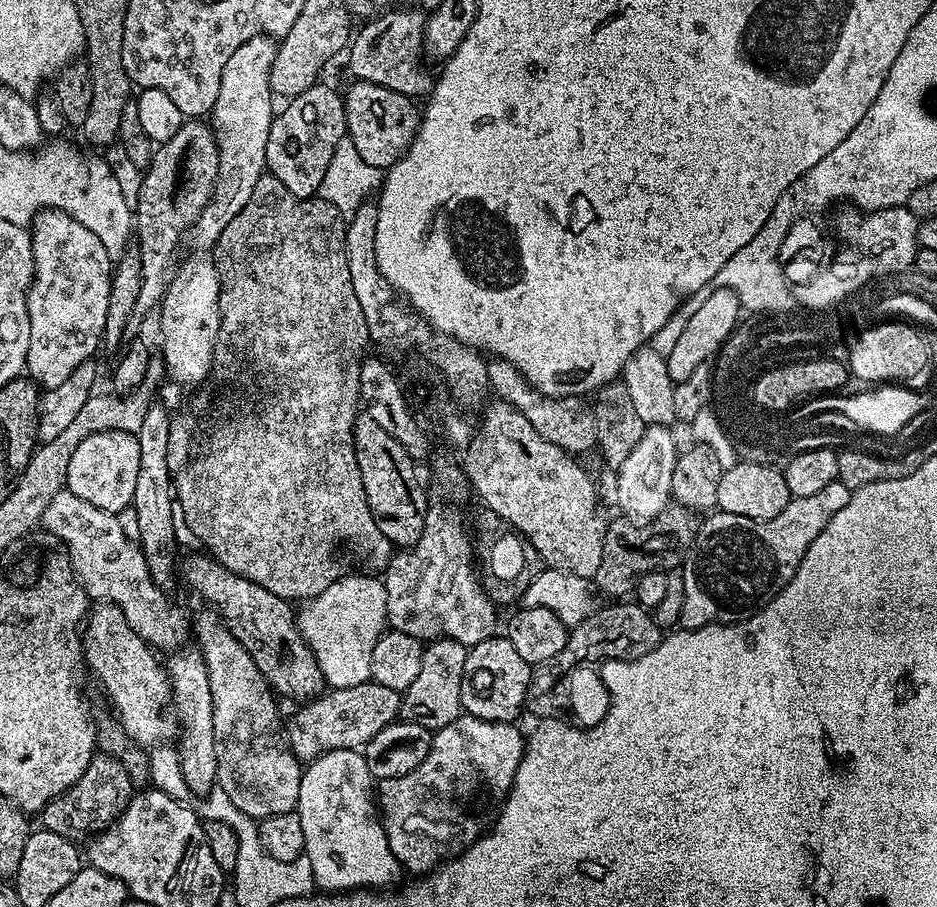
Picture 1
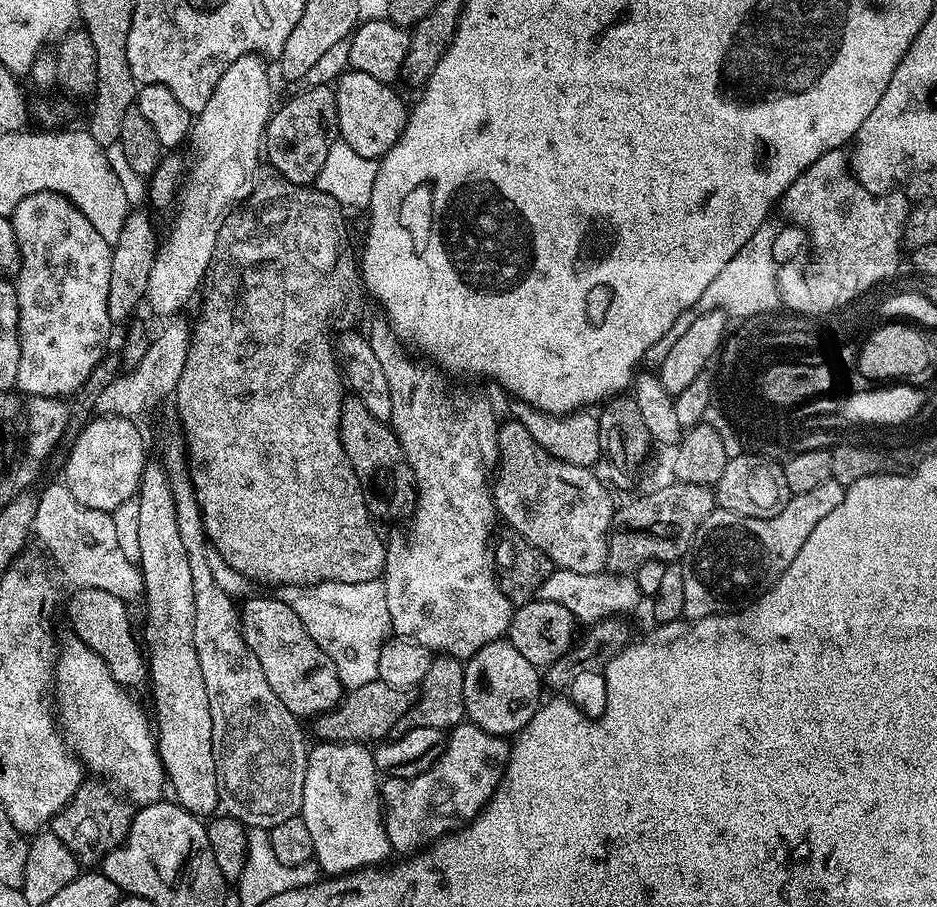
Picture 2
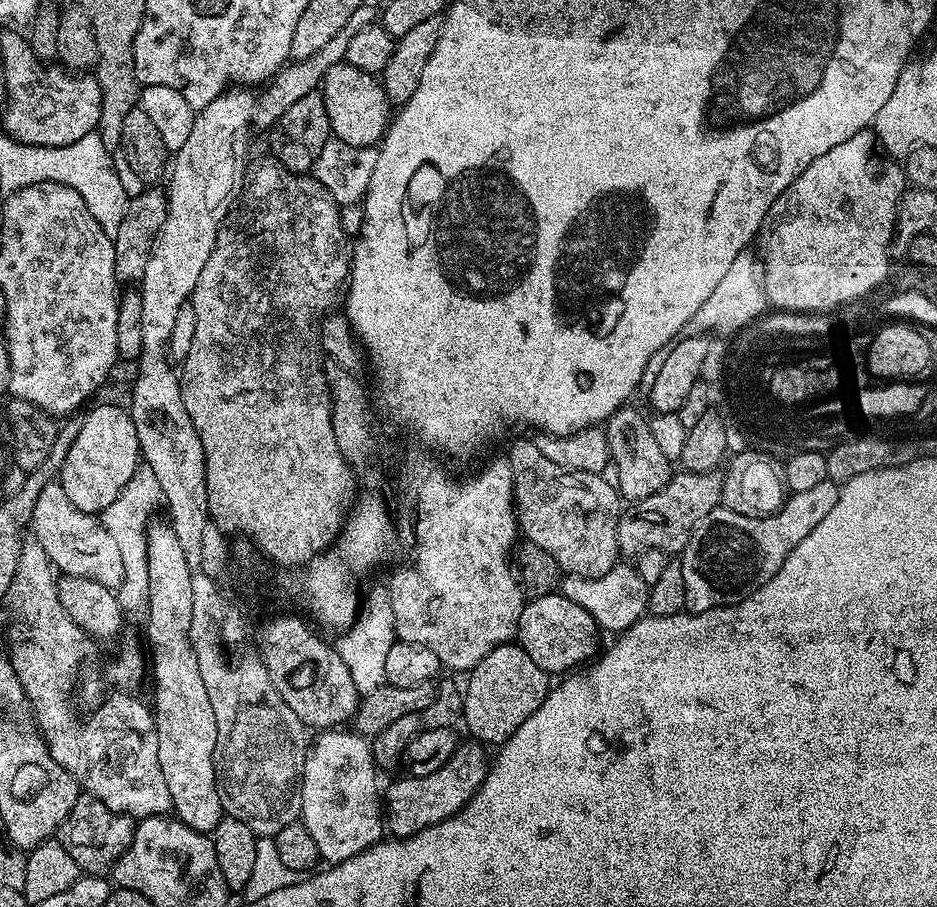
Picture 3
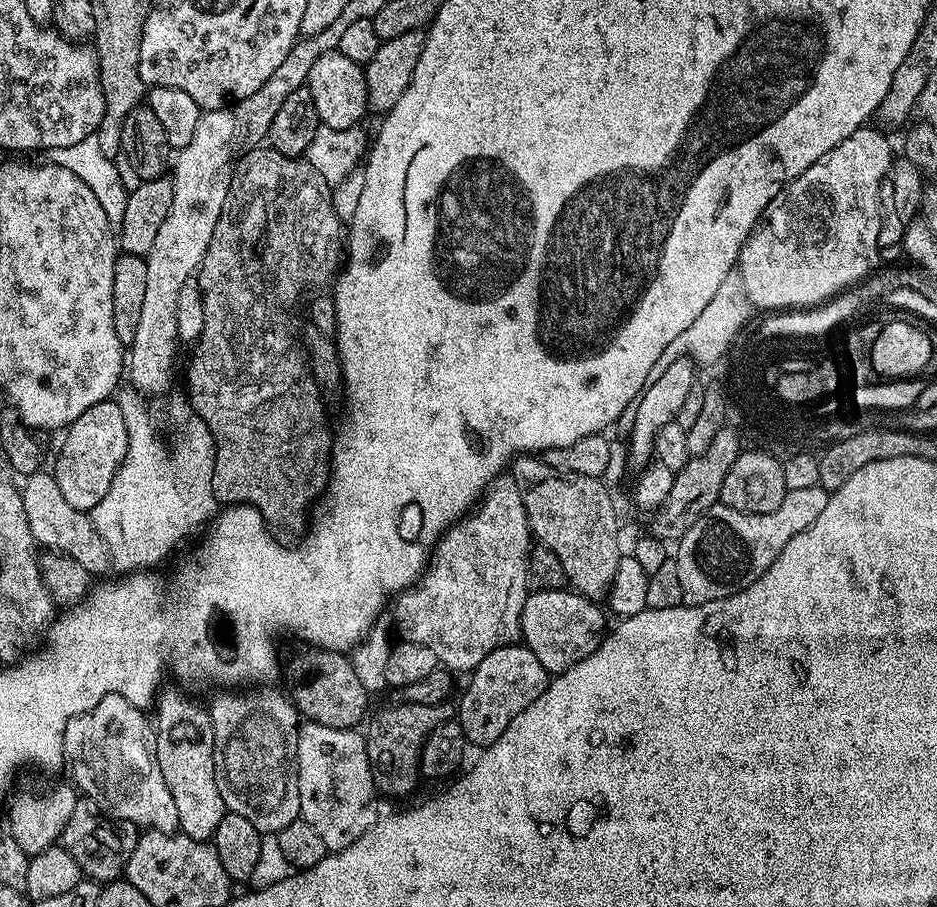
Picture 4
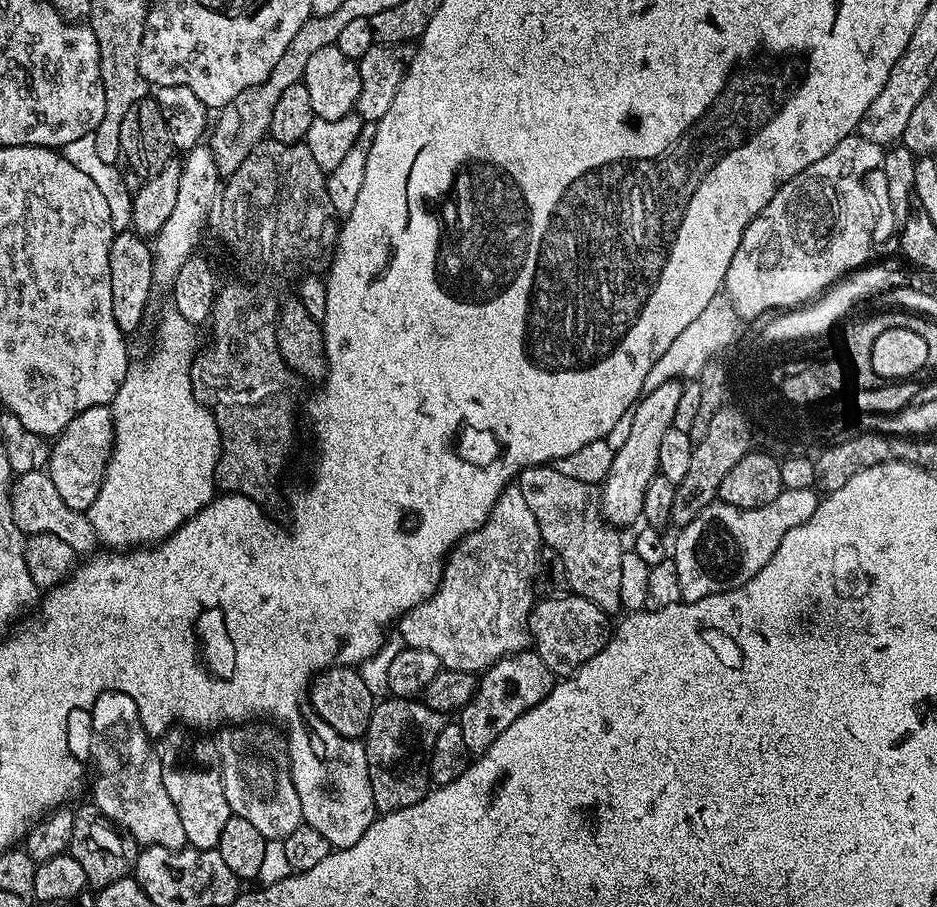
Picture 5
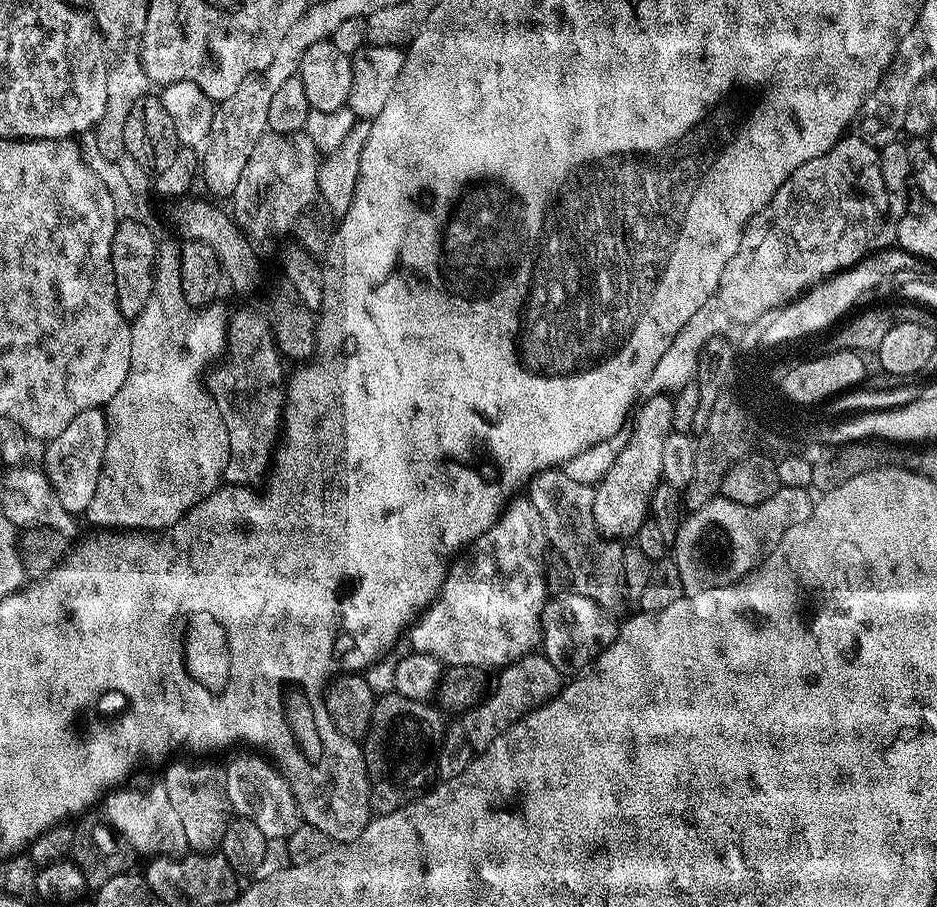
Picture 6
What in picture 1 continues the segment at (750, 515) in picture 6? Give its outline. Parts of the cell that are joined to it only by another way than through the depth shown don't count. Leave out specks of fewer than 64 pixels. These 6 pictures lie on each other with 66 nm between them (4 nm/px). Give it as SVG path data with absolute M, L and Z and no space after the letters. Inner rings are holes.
M836 479L830 482L830 486L818 490L818 494L810 494L810 498L789 500L786 510L769 520L742 518L738 514L713 511L707 517L709 520L697 527L694 542L684 558L682 573L685 580L685 605L682 606L679 627L701 628L713 622L731 624L759 612L788 585L790 578L794 578L806 550L810 550L810 542L814 542L814 538L826 530L826 522L830 522L830 518L834 518L834 514L838 514L846 502L850 502L852 494L853 489Z

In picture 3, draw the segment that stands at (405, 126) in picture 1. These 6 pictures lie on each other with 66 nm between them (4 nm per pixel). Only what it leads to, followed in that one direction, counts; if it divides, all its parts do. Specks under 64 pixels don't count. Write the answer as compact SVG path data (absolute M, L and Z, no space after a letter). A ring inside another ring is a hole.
M341 62L328 69L318 91L326 104L326 118L330 118L333 137L354 147L371 148L379 145L393 119L394 108L384 94L383 83L373 73Z

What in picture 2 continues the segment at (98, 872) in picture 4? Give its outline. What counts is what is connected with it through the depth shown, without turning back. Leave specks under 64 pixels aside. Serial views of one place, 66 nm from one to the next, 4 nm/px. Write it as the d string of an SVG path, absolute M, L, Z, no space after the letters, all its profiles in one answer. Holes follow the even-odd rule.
M88 778L78 786L74 798L52 819L50 830L84 866L96 866L110 850L128 839L134 808L123 795L114 791L111 783L100 778Z

